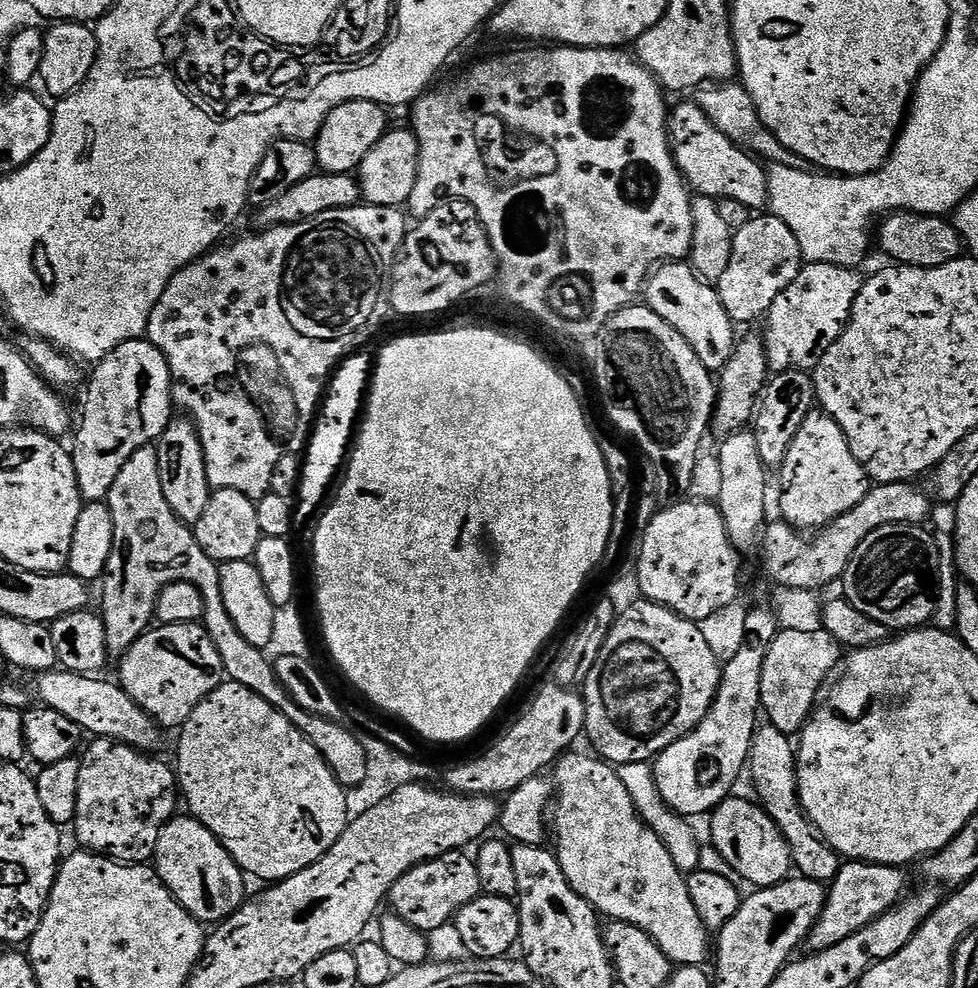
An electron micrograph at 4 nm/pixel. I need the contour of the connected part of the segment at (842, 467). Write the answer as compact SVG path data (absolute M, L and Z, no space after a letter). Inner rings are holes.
M822 410L812 411L806 422L802 422L798 434L794 434L794 442L790 442L790 450L786 454L784 465L778 469L778 476L780 476L780 512L784 515L781 517L793 528L801 530L825 528L839 516L846 514L846 510L854 510L854 506L858 506L858 502L866 498L870 487L864 468L858 462L858 458L854 458L846 434L842 434L842 426L838 426L838 422L834 422L834 418L830 418L830 414Z

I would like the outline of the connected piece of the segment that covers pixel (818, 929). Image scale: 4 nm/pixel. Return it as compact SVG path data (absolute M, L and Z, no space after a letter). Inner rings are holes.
M860 860L841 863L840 873L827 889L822 914L808 935L807 947L812 952L821 952L838 942L846 942L850 934L858 934L858 930L896 907L909 891L908 876L904 872L907 871L890 864L864 864Z

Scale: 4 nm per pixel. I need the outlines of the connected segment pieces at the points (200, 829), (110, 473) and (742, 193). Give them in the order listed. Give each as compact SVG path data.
M177 815L164 825L158 834L154 867L173 898L205 926L229 920L246 899L245 873L240 871L234 858L230 858L220 839L191 815Z
M146 338L122 342L122 346L108 352L106 358L99 360L93 368L96 369L92 372L92 381L89 382L88 393L84 396L84 413L78 416L76 441L70 444L70 451L81 501L104 502L110 494L110 486L114 486L114 478L118 478L128 459L140 448L155 445L172 423L172 375L162 350L155 348Z
M689 102L689 104L680 104L677 108L675 105L671 109L668 118L668 138L672 145L672 157L676 159L676 164L680 168L680 175L695 195L734 198L742 202L742 206L753 210L763 209L767 205L768 173L763 167L760 169L761 161L745 149L739 148L730 138L726 138L726 134L722 134L722 130L714 126L712 119L704 113L699 104Z

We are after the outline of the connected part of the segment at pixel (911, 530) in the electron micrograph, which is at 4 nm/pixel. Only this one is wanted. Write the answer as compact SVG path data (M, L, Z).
M891 524L874 530L854 550L842 577L843 599L862 610L866 618L882 622L889 630L915 630L925 627L940 600L940 552L936 540L918 524Z

